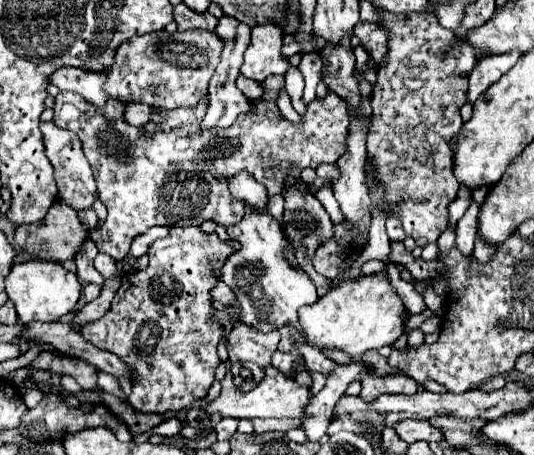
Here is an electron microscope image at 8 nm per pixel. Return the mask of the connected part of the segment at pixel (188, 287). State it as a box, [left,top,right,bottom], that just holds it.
[80,228,232,412]

